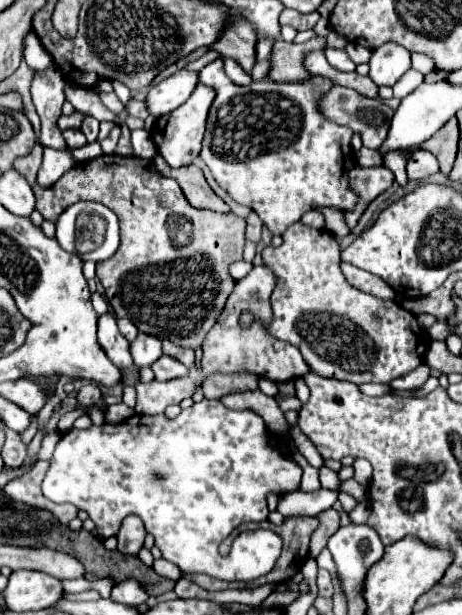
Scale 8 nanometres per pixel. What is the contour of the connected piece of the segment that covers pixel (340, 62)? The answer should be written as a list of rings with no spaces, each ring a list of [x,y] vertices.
[[[327,49],[327,61],[331,63],[331,67],[339,69],[339,71],[355,71],[355,63],[349,59],[345,49]]]

